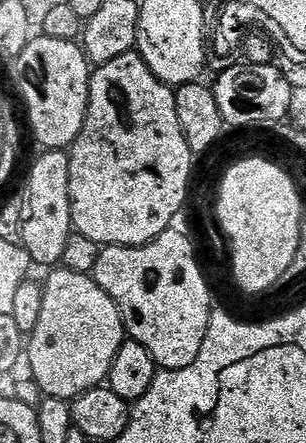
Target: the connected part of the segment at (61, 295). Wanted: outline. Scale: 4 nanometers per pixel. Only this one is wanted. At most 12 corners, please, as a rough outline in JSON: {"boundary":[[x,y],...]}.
{"boundary":[[63,267],[26,345],[43,396],[109,378],[128,336],[112,297]]}

